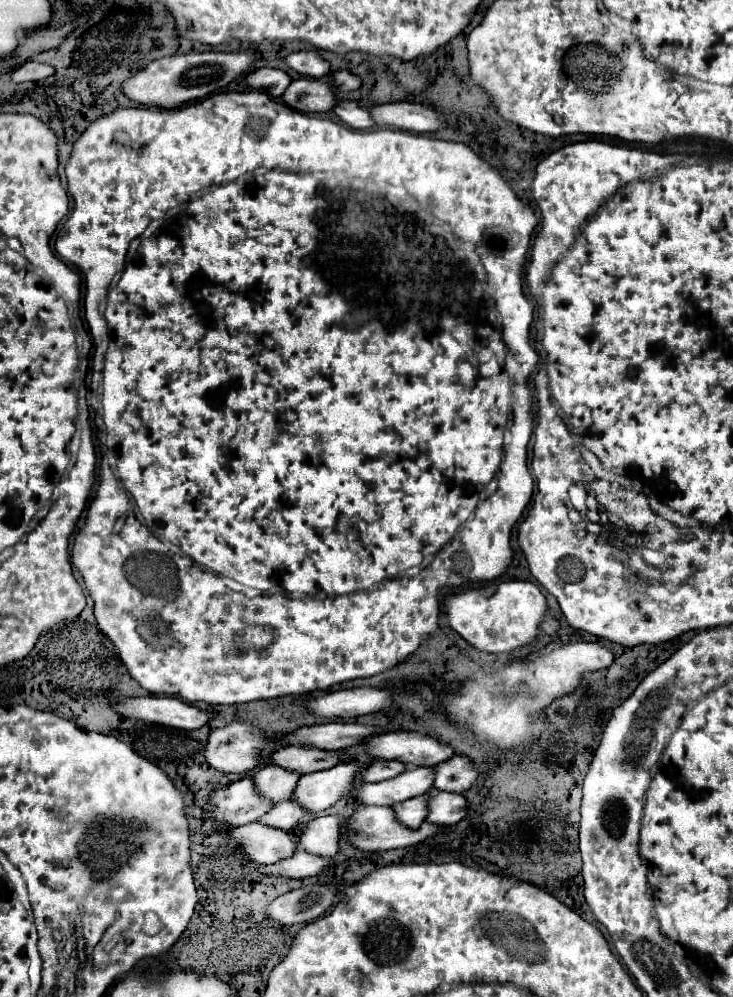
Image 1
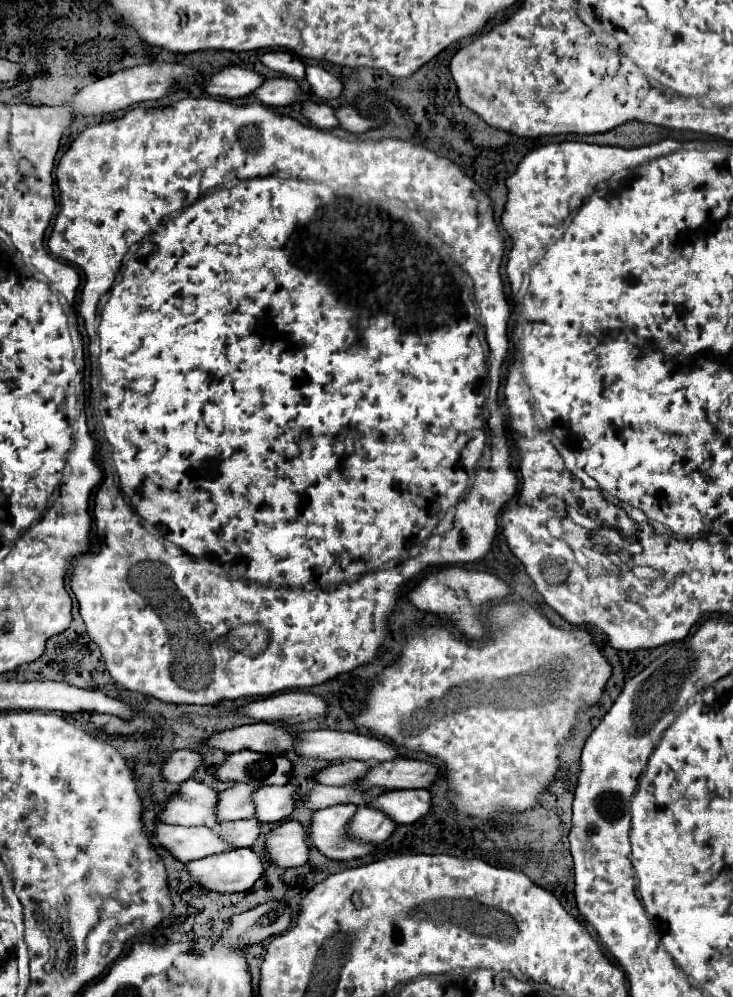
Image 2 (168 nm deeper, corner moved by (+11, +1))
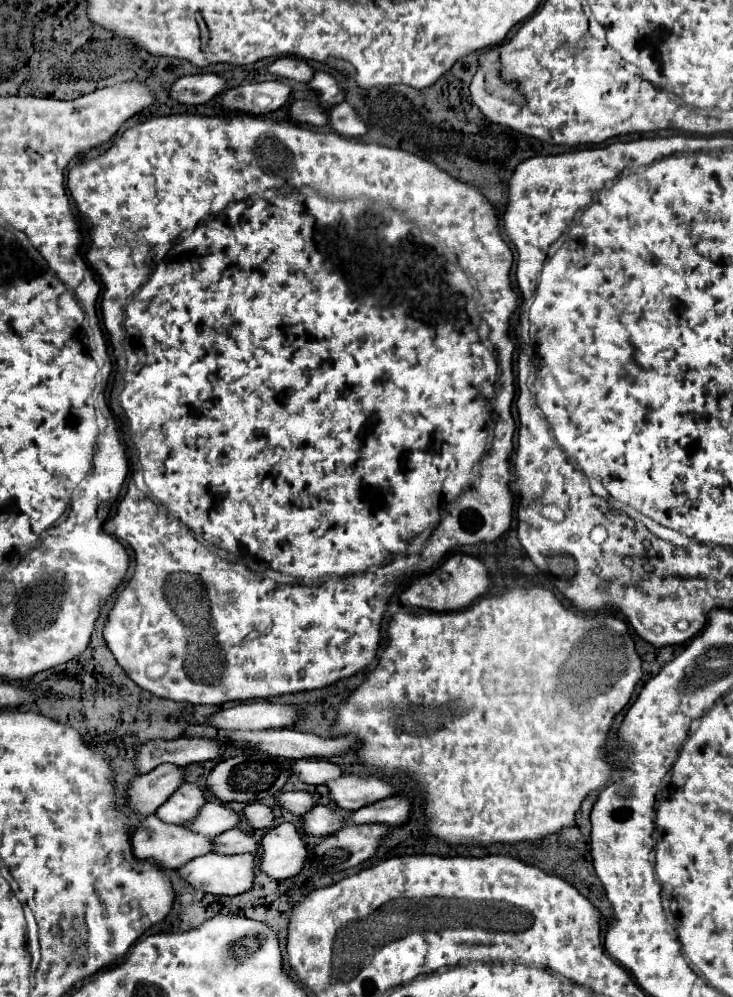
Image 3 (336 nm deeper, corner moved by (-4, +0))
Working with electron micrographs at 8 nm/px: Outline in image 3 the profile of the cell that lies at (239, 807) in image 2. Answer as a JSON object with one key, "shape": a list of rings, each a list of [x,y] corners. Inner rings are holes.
{"shape":[[[208,800],[204,808],[200,808],[200,816],[192,820],[192,824],[186,824],[184,828],[192,832],[200,832],[202,836],[216,838],[218,834],[234,828],[240,822],[240,816],[228,810],[226,804],[220,804],[218,800]]]}

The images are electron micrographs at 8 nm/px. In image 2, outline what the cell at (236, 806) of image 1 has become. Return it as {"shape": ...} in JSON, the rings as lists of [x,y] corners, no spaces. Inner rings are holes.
{"shape":[[[187,779],[181,783],[177,795],[173,795],[159,815],[163,823],[171,825],[205,825],[213,827],[221,821],[217,819],[217,791],[197,783],[195,779]]]}

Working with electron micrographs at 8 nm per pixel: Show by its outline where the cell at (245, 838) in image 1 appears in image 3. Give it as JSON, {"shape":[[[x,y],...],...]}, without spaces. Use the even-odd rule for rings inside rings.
{"shape":[[[146,816],[146,820],[142,820],[138,824],[138,828],[132,832],[130,846],[132,846],[136,858],[152,860],[152,862],[160,864],[162,868],[174,868],[174,870],[184,866],[188,860],[192,860],[196,856],[212,852],[212,842],[206,836],[194,834],[184,826],[180,828],[176,824],[166,824],[166,822],[158,820],[156,816]]]}

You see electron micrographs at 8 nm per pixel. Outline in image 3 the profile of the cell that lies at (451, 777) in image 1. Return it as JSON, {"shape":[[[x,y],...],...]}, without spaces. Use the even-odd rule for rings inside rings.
{"shape":[[[354,774],[332,780],[332,784],[328,784],[328,788],[330,788],[332,802],[338,808],[350,808],[350,810],[358,810],[362,806],[374,804],[396,792],[394,786],[382,778],[376,778],[376,776],[362,778],[362,776],[354,776]]]}

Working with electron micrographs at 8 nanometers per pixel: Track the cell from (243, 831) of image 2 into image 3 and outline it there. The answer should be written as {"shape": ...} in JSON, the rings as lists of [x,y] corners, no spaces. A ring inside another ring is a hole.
{"shape":[[[240,828],[226,830],[224,834],[220,834],[212,840],[214,852],[222,854],[222,856],[234,856],[234,854],[244,854],[244,852],[254,854],[256,846],[258,846],[256,840],[250,834],[242,832]]]}

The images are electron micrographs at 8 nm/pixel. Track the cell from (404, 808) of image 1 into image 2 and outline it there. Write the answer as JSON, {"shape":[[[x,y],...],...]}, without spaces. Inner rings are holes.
{"shape":[[[359,807],[349,831],[353,835],[357,835],[357,839],[365,841],[365,843],[383,843],[385,839],[389,839],[397,829],[397,823],[393,823],[383,811],[377,811],[375,807]]]}

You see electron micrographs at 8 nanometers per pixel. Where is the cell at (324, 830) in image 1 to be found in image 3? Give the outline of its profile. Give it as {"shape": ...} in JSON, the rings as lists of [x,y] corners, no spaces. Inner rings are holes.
{"shape":[[[280,824],[262,836],[262,860],[260,870],[274,880],[286,880],[296,876],[308,850],[302,840],[302,832],[294,824]]]}

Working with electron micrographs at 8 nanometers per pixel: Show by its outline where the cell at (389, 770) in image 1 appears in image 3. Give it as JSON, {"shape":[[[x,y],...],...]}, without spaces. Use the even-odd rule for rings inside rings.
{"shape":[[[318,758],[294,760],[292,770],[306,784],[326,784],[330,780],[336,780],[342,774],[340,766],[326,760],[318,760]]]}

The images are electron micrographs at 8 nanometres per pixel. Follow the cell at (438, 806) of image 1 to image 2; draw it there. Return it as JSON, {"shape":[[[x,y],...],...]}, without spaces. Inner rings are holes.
{"shape":[[[427,789],[389,791],[373,799],[369,807],[381,809],[399,825],[407,825],[423,819],[431,811],[431,793]]]}

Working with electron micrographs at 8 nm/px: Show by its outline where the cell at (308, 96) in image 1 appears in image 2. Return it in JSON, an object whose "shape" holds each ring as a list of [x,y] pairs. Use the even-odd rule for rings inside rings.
{"shape":[[[277,77],[277,79],[267,79],[253,95],[265,105],[285,107],[285,105],[291,105],[299,93],[301,93],[301,87],[297,85],[297,81],[289,77]]]}

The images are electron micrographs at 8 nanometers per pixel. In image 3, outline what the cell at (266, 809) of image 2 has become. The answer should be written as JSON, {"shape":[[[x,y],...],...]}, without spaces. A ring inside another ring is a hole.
{"shape":[[[248,804],[242,810],[242,818],[256,830],[256,828],[268,828],[274,820],[274,814],[272,814],[272,808],[268,808],[268,806]]]}

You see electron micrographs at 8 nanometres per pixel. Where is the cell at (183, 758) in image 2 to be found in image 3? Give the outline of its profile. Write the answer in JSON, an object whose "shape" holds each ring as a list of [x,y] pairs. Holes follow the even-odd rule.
{"shape":[[[162,764],[150,774],[136,776],[126,790],[126,808],[140,816],[154,814],[158,806],[164,804],[168,796],[182,784],[182,776],[182,768],[172,764]]]}

